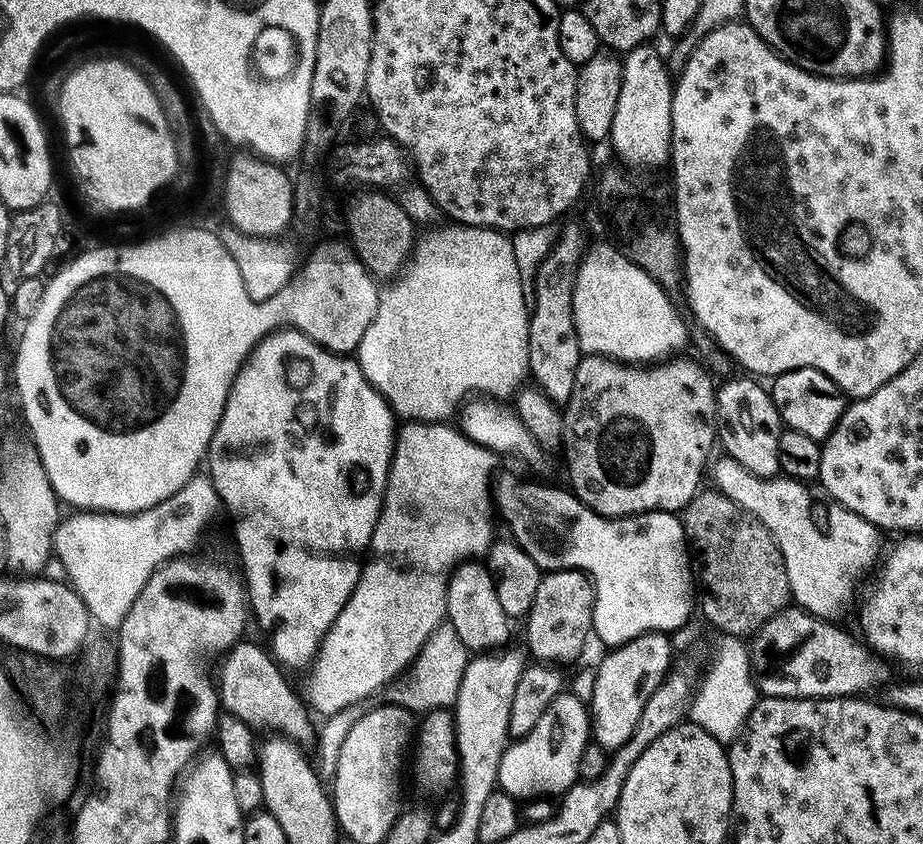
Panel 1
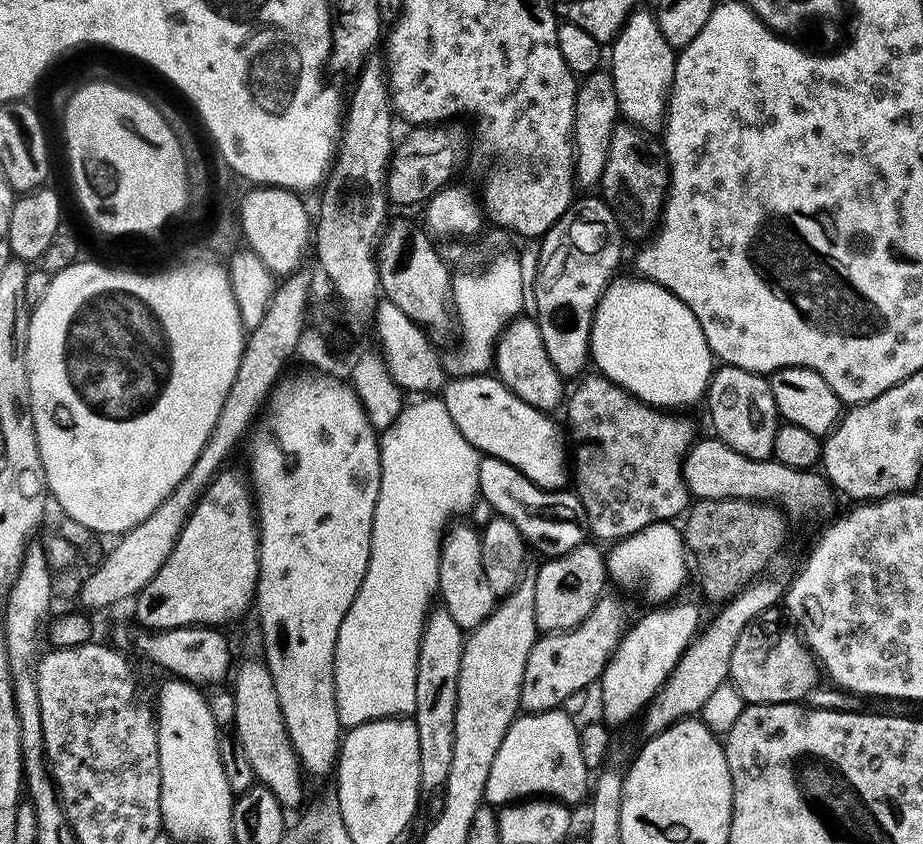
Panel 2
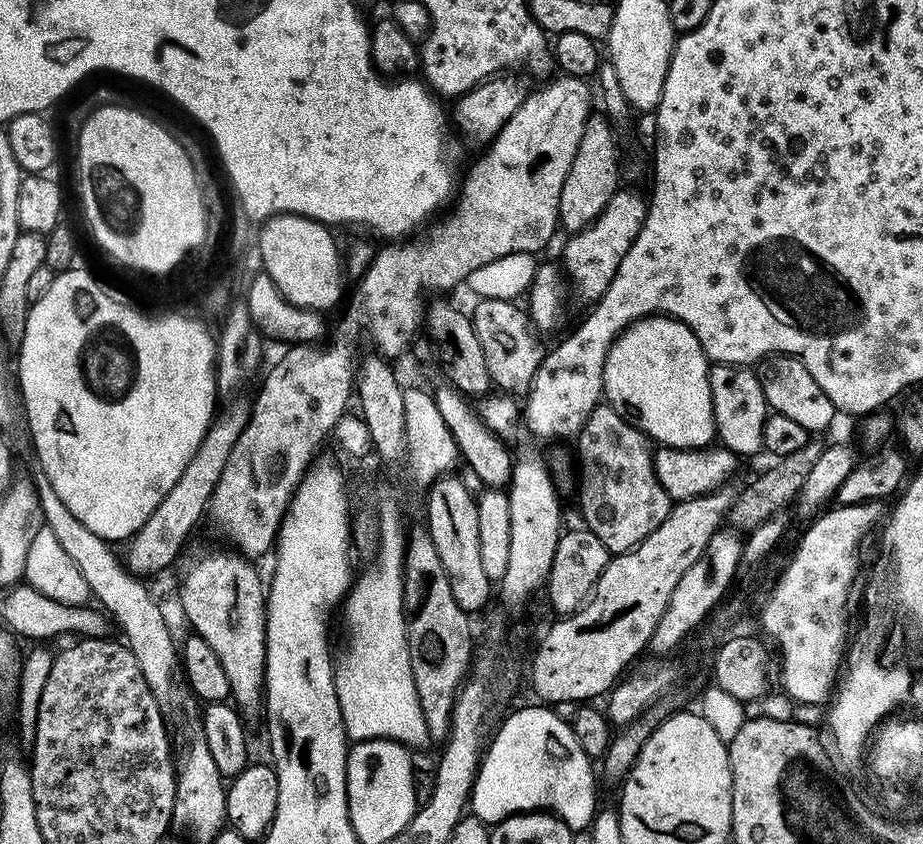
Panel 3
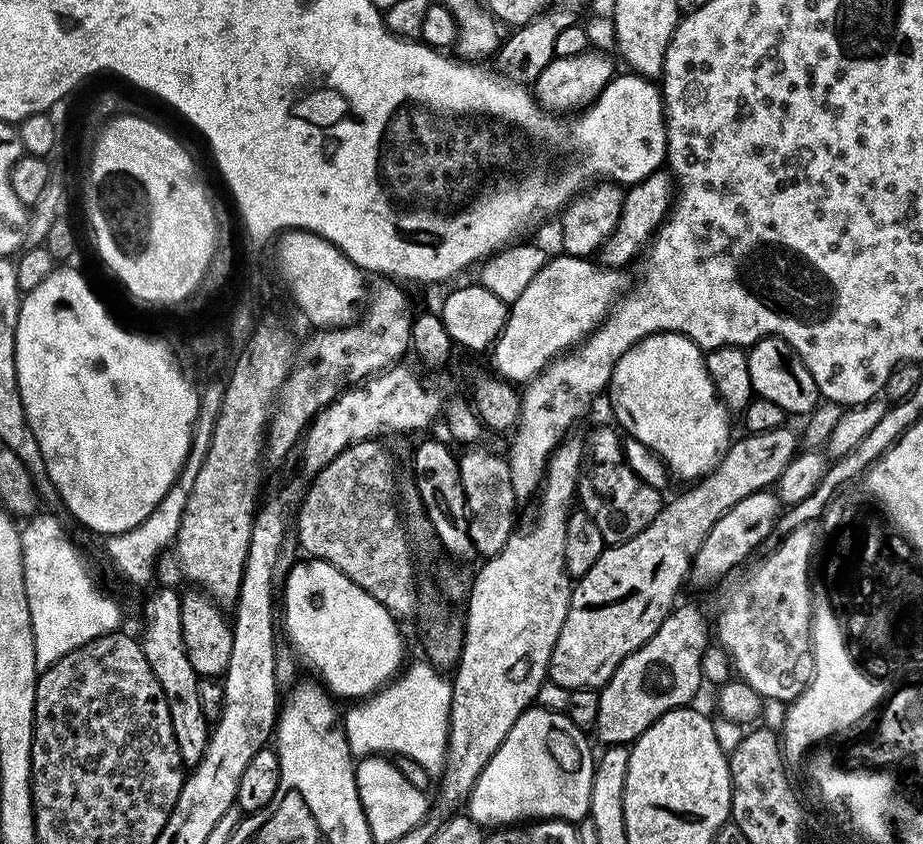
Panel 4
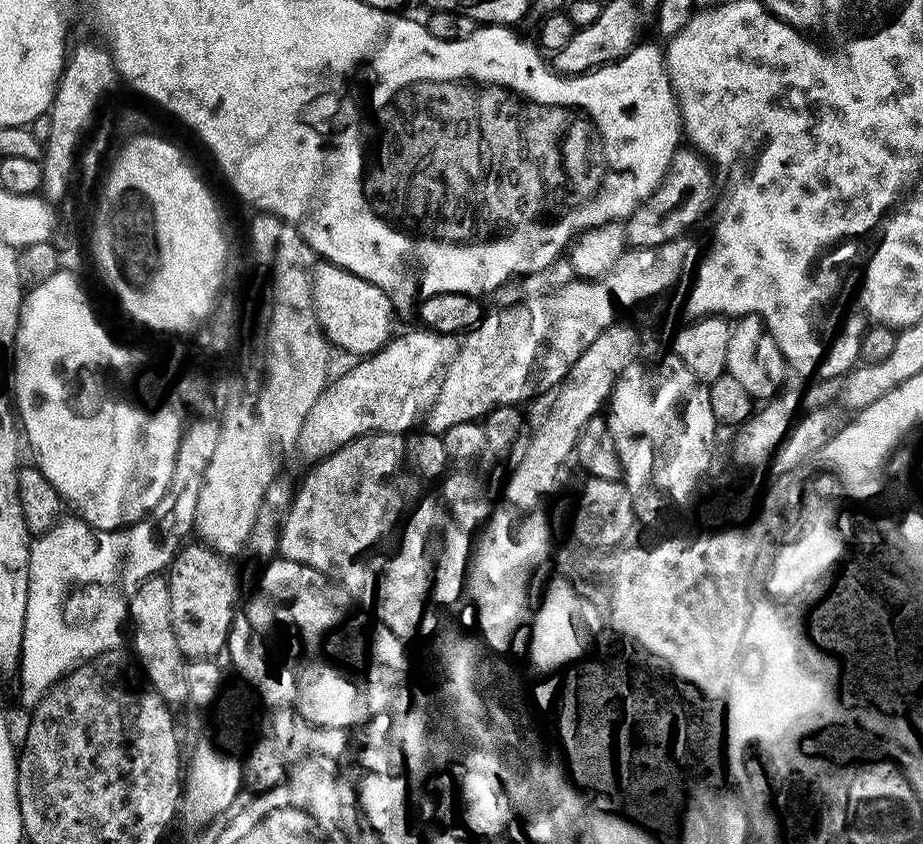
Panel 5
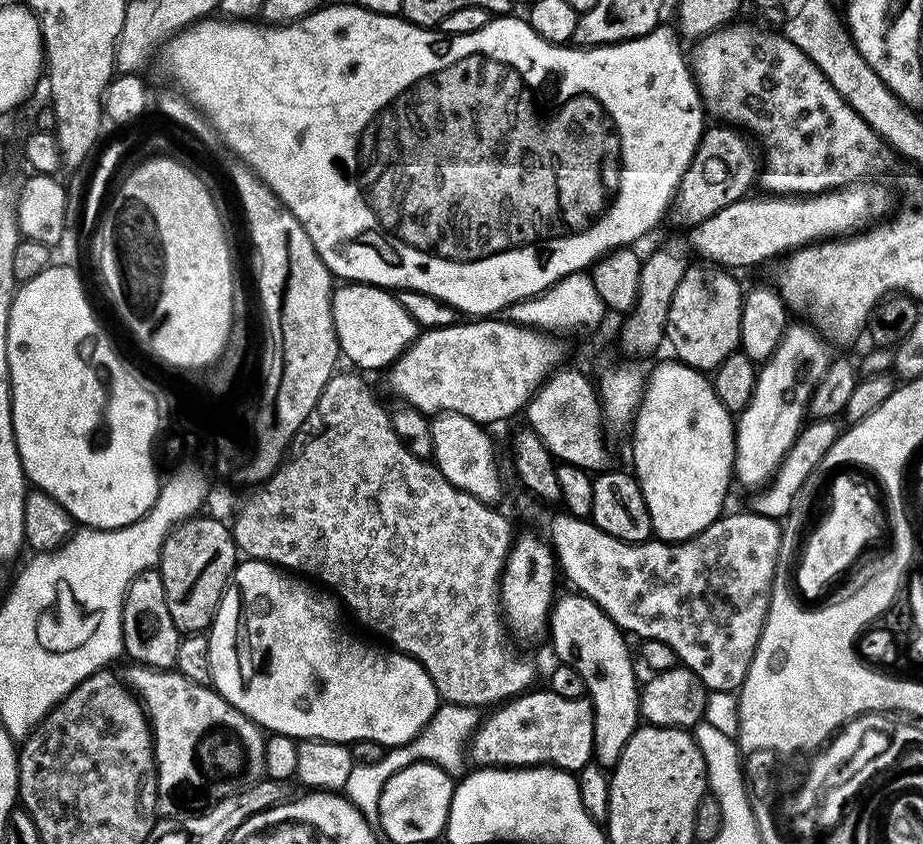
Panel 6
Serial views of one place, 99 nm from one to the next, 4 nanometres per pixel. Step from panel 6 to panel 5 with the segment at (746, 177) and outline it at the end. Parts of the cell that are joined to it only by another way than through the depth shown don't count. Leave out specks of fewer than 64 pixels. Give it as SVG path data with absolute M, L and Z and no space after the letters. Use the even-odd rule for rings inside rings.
M691 146L681 147L672 155L672 165L662 178L662 182L633 210L632 215L626 220L626 240L633 248L658 246L668 244L678 236L683 236L689 231L688 227L696 223L700 215L709 209L714 200L714 168L705 157L701 156Z

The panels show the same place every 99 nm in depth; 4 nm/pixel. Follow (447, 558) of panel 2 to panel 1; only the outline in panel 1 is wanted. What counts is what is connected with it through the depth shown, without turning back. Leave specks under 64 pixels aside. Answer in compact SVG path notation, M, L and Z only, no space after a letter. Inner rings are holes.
M468 558L449 572L446 620L469 650L500 650L511 641L508 639L512 636L513 621L498 602L496 577L492 575L487 563Z

